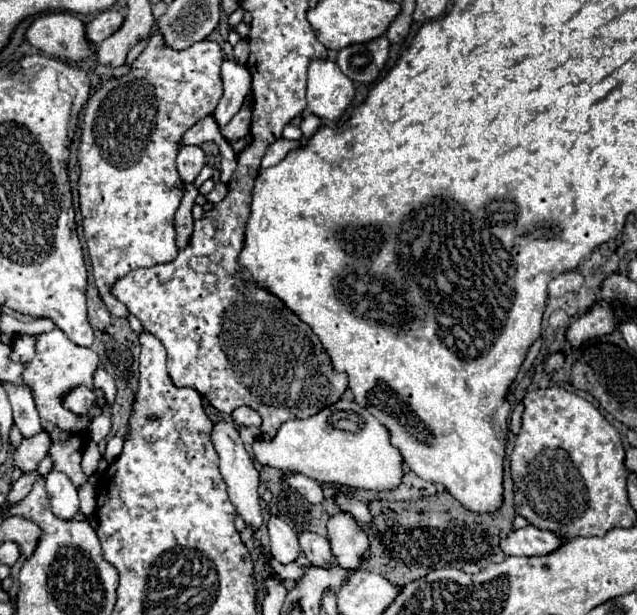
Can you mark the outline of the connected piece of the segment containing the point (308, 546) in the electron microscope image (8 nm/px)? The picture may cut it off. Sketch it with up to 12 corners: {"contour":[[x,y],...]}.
{"contour":[[311,531],[299,533],[301,553],[313,563],[327,567],[329,541]]}

